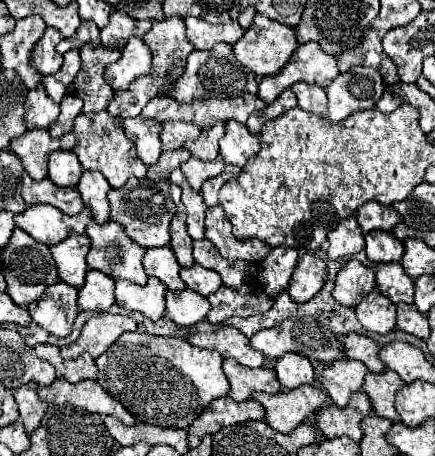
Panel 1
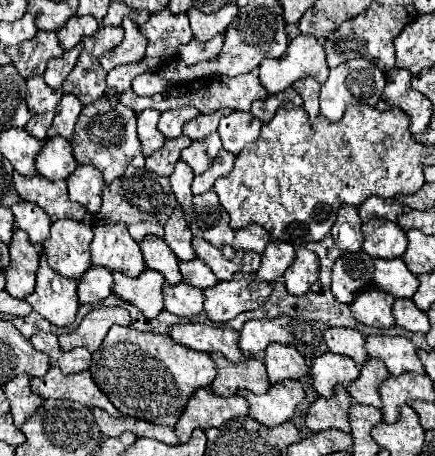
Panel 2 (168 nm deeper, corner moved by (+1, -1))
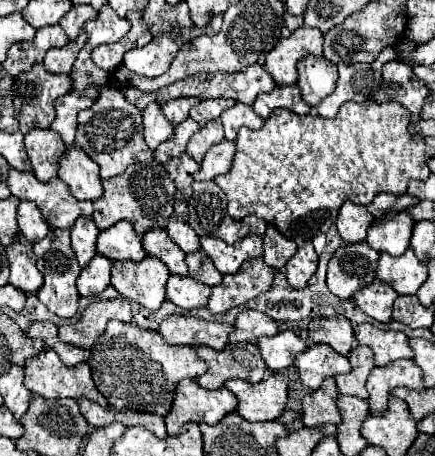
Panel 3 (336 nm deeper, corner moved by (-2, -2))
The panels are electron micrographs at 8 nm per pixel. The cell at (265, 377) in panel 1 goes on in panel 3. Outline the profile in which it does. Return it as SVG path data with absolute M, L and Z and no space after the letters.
M228 344L222 352L198 346L196 354L208 364L208 372L200 376L196 382L208 390L222 388L224 382L230 378L240 378L250 384L258 384L264 380L266 366L256 344Z

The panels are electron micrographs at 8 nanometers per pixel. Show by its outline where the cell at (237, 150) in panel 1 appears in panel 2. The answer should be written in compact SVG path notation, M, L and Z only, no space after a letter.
M233 111L231 115L219 121L219 135L223 141L223 149L237 155L241 149L245 149L259 137L259 129L261 121L257 117L253 117L247 111Z

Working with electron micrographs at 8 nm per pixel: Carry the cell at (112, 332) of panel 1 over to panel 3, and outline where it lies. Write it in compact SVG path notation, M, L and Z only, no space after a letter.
M122 298L92 302L76 324L58 328L60 340L72 346L80 346L80 348L92 348L92 344L104 334L106 324L112 318L122 320L122 322L132 322L130 302Z

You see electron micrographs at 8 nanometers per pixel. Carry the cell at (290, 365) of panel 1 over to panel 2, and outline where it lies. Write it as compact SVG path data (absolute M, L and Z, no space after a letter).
M269 345L265 349L263 363L271 383L281 383L283 379L301 379L309 373L303 355L293 345Z

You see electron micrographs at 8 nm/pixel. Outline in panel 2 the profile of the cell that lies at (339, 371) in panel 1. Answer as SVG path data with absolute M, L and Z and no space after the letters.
M323 353L311 363L311 385L321 397L331 397L337 383L347 385L359 377L359 367L345 355Z

